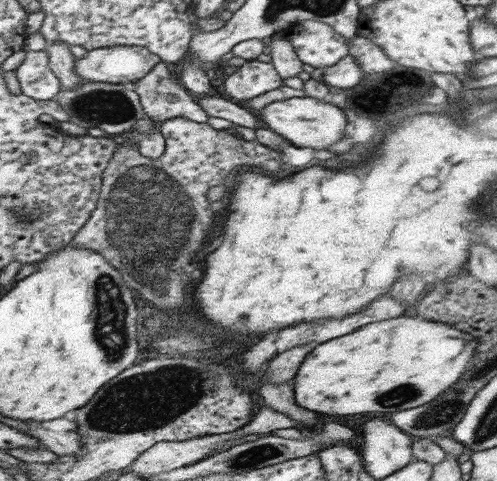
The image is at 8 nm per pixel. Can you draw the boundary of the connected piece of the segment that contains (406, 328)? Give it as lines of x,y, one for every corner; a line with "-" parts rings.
398,316
392,320
372,322
344,338
318,346
308,356
308,362
304,362
296,378
298,380
296,400
298,406
306,410
318,410
326,414
350,416
350,414
382,412
386,416
390,414
393,417
400,410
405,411
428,404
455,386
462,378
464,370
476,360
478,356
474,350
476,346
478,340
472,340
472,336
462,334
462,330
442,322
432,322
412,316

